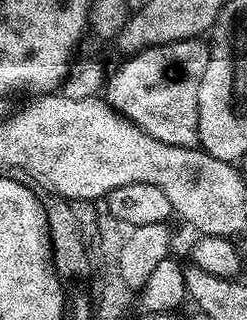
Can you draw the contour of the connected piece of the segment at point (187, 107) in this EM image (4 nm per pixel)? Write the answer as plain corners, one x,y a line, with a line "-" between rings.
191,39
188,41
177,41
176,43
168,43
167,45
153,45
151,49
144,49
135,52
133,55
127,56
126,61
118,70
109,74
105,84
104,99
118,113
124,114
130,121
136,122
145,133
152,135
152,139
160,139
160,143
172,143
176,147
195,148
198,145
198,96
200,95
200,79
204,75
204,67
208,67
208,59
210,58
210,47
205,40

